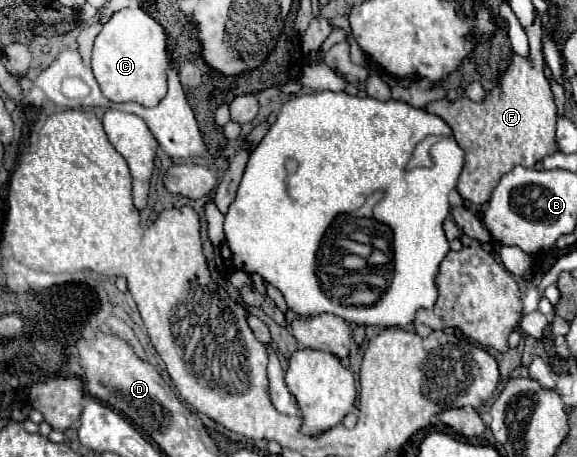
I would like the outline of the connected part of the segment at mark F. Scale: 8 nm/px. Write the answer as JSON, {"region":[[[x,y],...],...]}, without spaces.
{"region":[[[540,17],[534,25],[526,29],[530,39],[530,59],[512,55],[512,63],[500,79],[500,85],[486,95],[482,103],[470,99],[458,99],[450,103],[448,99],[432,101],[424,109],[438,115],[448,123],[460,149],[466,151],[466,163],[458,181],[458,193],[462,199],[476,207],[482,207],[496,187],[496,179],[508,173],[512,167],[534,167],[544,157],[558,151],[556,147],[556,105],[552,99],[550,83],[544,77],[544,53],[542,53],[542,33]]]}

